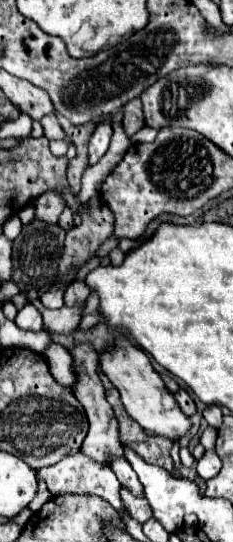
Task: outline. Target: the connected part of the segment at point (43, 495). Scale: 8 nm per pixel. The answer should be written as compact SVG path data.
M40 480L40 484L38 484L38 494L36 494L36 498L30 502L30 510L32 510L32 512L38 512L50 498L52 498L52 494L50 494L46 482Z

